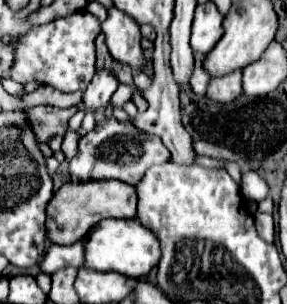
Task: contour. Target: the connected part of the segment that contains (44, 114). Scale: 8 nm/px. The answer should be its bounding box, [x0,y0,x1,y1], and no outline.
[28,105,76,143]

